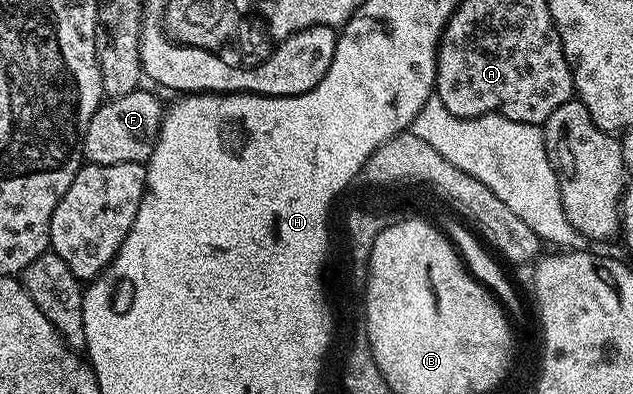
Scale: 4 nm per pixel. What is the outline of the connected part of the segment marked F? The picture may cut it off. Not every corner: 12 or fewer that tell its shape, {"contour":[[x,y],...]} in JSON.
{"contour":[[138,89],[102,102],[90,165],[148,162],[163,105]]}

